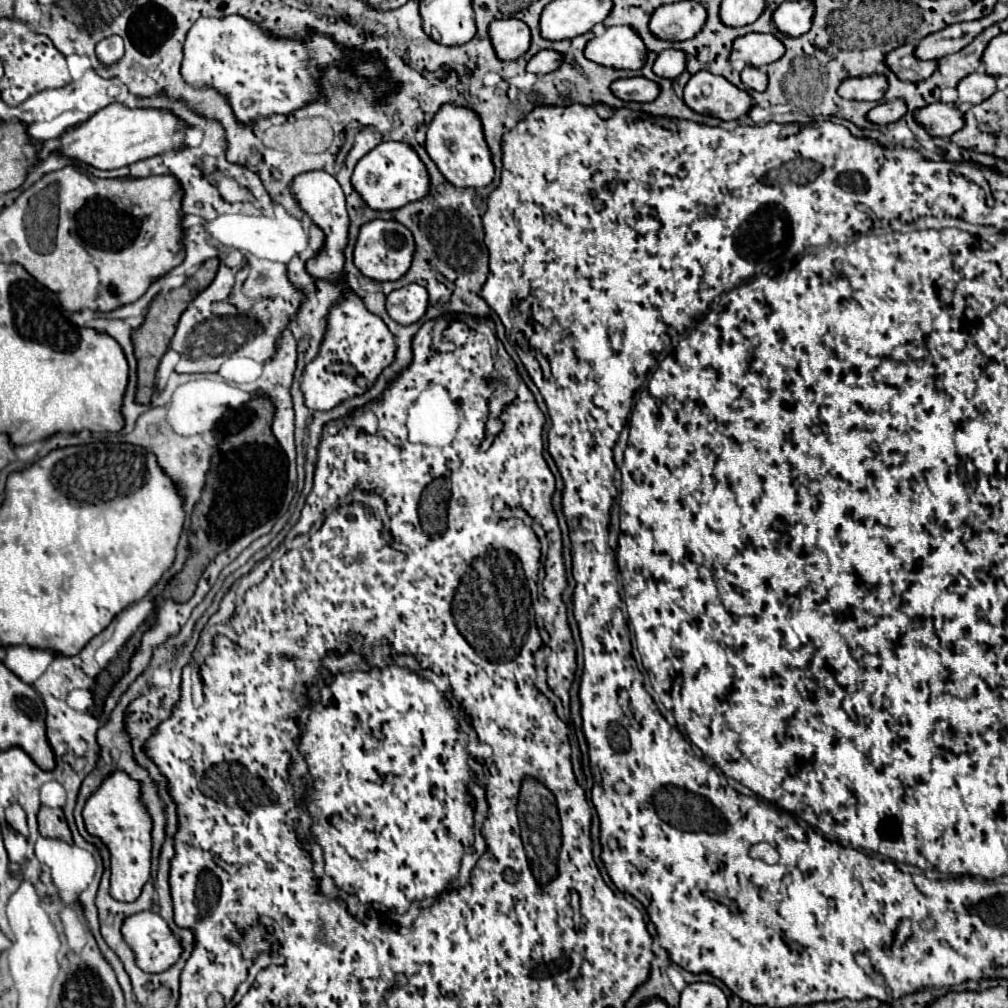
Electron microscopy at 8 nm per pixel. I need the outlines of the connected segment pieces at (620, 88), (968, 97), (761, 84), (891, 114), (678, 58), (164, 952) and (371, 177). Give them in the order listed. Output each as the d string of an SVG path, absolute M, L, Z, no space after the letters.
M630 77L618 79L612 83L612 93L624 101L654 101L660 95L660 85L646 77Z
M976 71L958 83L958 101L956 105L978 105L996 93L998 77L986 75L984 71Z
M744 67L740 77L742 77L742 83L746 85L746 89L764 91L768 87L768 75L758 67Z
M894 99L890 103L882 103L882 105L874 107L868 113L868 119L878 125L886 125L886 123L894 123L894 121L902 119L904 115L906 115L906 103L902 103L902 99Z
M666 49L654 63L654 73L660 77L678 77L686 69L686 53L682 49Z
M142 911L128 917L122 935L136 955L136 963L146 973L170 969L182 955L184 947L168 923L154 911Z
M402 141L382 143L368 155L364 155L354 169L352 183L366 205L378 211L404 207L406 203L424 199L430 193L430 175L426 171L426 165L422 163L422 159L418 159L416 149Z

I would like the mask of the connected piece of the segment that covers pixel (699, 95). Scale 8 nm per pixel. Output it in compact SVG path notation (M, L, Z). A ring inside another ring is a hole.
M708 71L696 73L684 87L684 101L690 109L724 121L744 119L752 109L748 91L738 89L726 77Z

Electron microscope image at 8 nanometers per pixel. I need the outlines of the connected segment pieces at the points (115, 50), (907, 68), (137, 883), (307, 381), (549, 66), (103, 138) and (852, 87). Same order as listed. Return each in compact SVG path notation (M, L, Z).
M110 35L96 45L96 55L102 63L116 63L124 55L124 45L120 35Z
M906 43L906 45L898 47L898 49L894 49L886 57L886 63L890 65L890 69L902 81L922 81L922 79L928 79L938 69L938 59L932 59L932 61L914 59L914 47L916 45Z
M114 771L94 795L86 801L84 807L86 829L100 837L112 855L112 877L110 893L118 901L134 901L146 881L150 879L150 857L152 857L152 817L146 809L146 803L140 795L140 783L130 779L124 771Z
M342 299L342 303L330 309L328 331L320 345L318 357L312 363L308 363L304 369L304 379L302 379L304 403L310 411L330 411L336 405L356 395L364 395L364 389L370 389L390 363L394 363L394 335L390 335L386 323L380 317L368 313L368 309L362 305L360 299Z
M542 49L542 51L538 51L538 53L528 61L526 71L544 75L544 73L556 71L556 69L562 65L562 61L564 61L564 53L554 51L554 49Z
M112 103L76 129L68 131L62 137L60 151L70 159L78 159L96 169L118 169L140 159L182 149L186 131L186 123L168 109L130 109L122 103Z
M880 73L866 75L866 77L848 77L840 83L838 95L844 99L858 99L858 101L880 101L886 93L886 77Z

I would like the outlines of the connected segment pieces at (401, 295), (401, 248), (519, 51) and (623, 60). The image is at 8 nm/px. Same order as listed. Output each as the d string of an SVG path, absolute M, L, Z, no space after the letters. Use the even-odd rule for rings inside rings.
M408 285L408 289L392 291L386 299L386 311L396 323L412 325L428 311L428 291L420 285Z
M374 219L360 227L356 245L354 245L354 265L374 281L398 281L410 269L414 259L414 235L410 229L398 221Z
M500 19L490 23L490 39L496 55L504 61L514 61L530 49L530 27L520 19Z
M630 25L608 27L600 37L594 37L586 45L586 57L594 63L614 69L642 69L648 49Z

